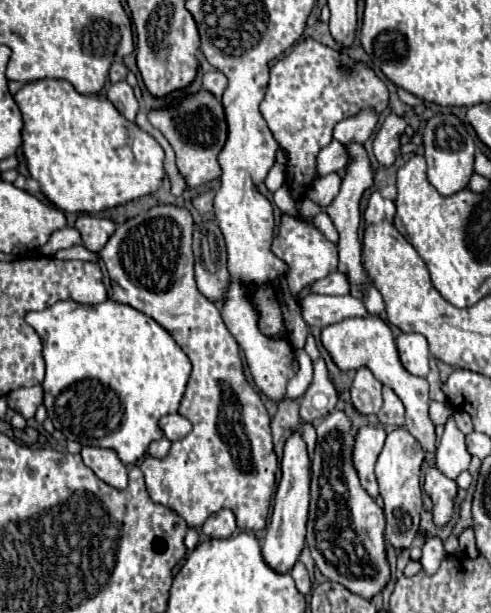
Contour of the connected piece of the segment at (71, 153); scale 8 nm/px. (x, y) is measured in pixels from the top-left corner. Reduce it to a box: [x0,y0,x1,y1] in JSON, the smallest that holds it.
[16,79,164,213]

